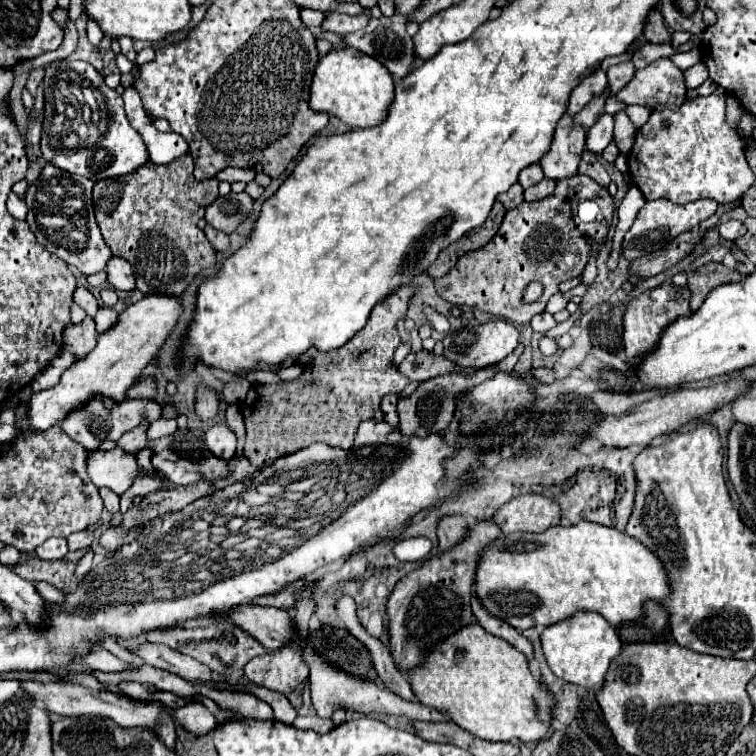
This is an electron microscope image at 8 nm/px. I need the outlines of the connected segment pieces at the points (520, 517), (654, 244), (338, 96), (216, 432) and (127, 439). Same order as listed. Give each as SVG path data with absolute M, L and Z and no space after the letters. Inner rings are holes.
M519 495L497 509L493 519L505 535L515 531L543 533L559 523L561 507L557 501L543 495Z
M657 199L657 201L647 201L635 223L631 225L631 229L625 233L625 239L623 239L623 251L625 251L625 257L627 259L637 259L637 257L643 257L647 253L653 253L653 251L659 251L661 247L667 247L677 235L697 227L701 221L705 221L707 217L711 217L713 213L717 211L717 201L713 199L699 199L699 201L693 201L693 203L687 203L687 205L677 205L669 199Z
M345 47L331 49L325 57L319 59L309 93L309 107L313 107L313 111L335 115L353 129L373 127L383 121L391 101L393 101L391 73L373 57L357 49Z
M219 423L219 425L213 425L211 429L207 429L205 443L207 443L209 451L213 455L217 455L219 459L229 461L229 459L235 457L237 437L235 437L235 433L225 423Z
M143 419L143 421L139 423L139 427L135 427L131 431L123 434L119 441L113 442L105 440L99 445L98 449L101 451L107 451L113 447L121 447L124 451L135 454L147 445L147 435L145 435L147 427L149 427L149 421Z

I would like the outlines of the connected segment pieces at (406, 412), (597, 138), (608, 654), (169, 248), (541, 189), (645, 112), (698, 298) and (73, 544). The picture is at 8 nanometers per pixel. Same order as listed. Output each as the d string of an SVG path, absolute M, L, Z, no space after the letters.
M519 343L515 347L513 353L509 353L501 363L497 363L495 367L487 369L487 371L481 371L477 373L475 377L463 377L463 375L443 375L443 377L435 377L435 379L429 379L425 383L421 383L421 387L407 399L401 399L399 401L399 429L403 435L407 437L413 437L413 435L429 435L429 433L439 433L439 435L445 435L447 429L449 429L449 423L453 419L453 399L459 391L465 391L469 389L469 385L475 385L477 381L481 379L487 379L489 375L495 375L497 371L511 371L517 363L517 359L521 357L521 353L525 351L525 345Z
M605 113L587 131L587 149L599 155L611 141L613 141L613 117Z
M577 611L573 617L567 617L553 627L545 627L545 631L541 633L541 643L549 669L557 677L593 689L599 689L603 685L603 677L609 669L611 659L621 651L617 631L593 611Z
M187 155L169 165L147 163L147 167L141 167L141 171L135 171L133 175L125 175L117 179L101 179L95 183L93 207L103 239L117 257L123 257L133 265L137 289L141 293L183 295L199 275L211 269L217 271L215 249L211 247L203 231L197 229L199 209L209 207L219 197L217 185L219 185L217 177L197 183L193 177L193 159Z
M543 179L541 183L533 185L529 191L525 191L525 201L541 201L545 197L549 197L555 189L555 181L553 179Z
M629 105L629 107L625 109L625 113L629 115L629 119L633 121L635 127L645 125L647 119L651 117L651 111L649 111L649 109L645 109L645 107L637 107L637 105Z
M707 263L689 277L689 289L691 289L691 311L697 311L705 297L723 283L737 283L741 275L737 271L729 271L723 263Z
M79 531L79 533L69 535L67 541L69 541L71 551L79 551L79 549L85 549L93 543L93 533L91 531Z

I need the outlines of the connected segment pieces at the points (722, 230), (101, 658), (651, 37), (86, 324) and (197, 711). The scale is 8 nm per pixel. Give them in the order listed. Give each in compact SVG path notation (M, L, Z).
M733 219L723 221L721 225L717 225L717 229L725 241L737 241L739 237L743 237L747 233L747 227L741 221L733 221Z
M93 645L93 649L87 651L81 659L91 669L99 669L99 671L105 671L105 673L121 673L121 671L133 669L133 665L123 663L121 659L117 659L115 655L111 655L107 649L103 649L101 645Z
M657 9L649 15L649 21L645 25L645 37L647 37L649 43L659 43L659 45L673 41L671 33L667 31L667 27L665 27L665 23L663 23L663 19L661 19Z
M85 317L83 323L69 323L63 331L63 343L65 349L71 353L85 357L97 343L97 331L95 331L95 321Z
M193 701L181 709L175 711L175 719L191 733L195 735L205 735L209 731L215 729L217 719L215 715L201 703L201 701Z

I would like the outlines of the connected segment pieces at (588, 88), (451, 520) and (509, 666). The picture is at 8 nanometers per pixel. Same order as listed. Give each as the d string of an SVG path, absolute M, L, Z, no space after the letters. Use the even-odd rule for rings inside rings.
M597 69L593 71L589 77L581 79L581 83L573 89L571 97L569 97L569 107L567 107L567 113L569 115L575 115L579 113L593 97L599 97L607 87L607 77L605 77L605 71Z
M445 515L437 523L437 539L441 551L447 547L453 547L457 541L461 541L467 533L469 523L461 515Z
M469 623L461 627L457 633L449 635L445 641L437 643L421 661L421 665L411 667L407 671L409 685L417 699L437 709L439 713L447 715L453 723L457 723L461 729L469 731L471 735L487 741L539 741L549 731L551 723L551 705L553 697L539 685L539 681L533 679L529 671L529 663L521 651L511 647L501 637L495 637L487 633L479 623Z

